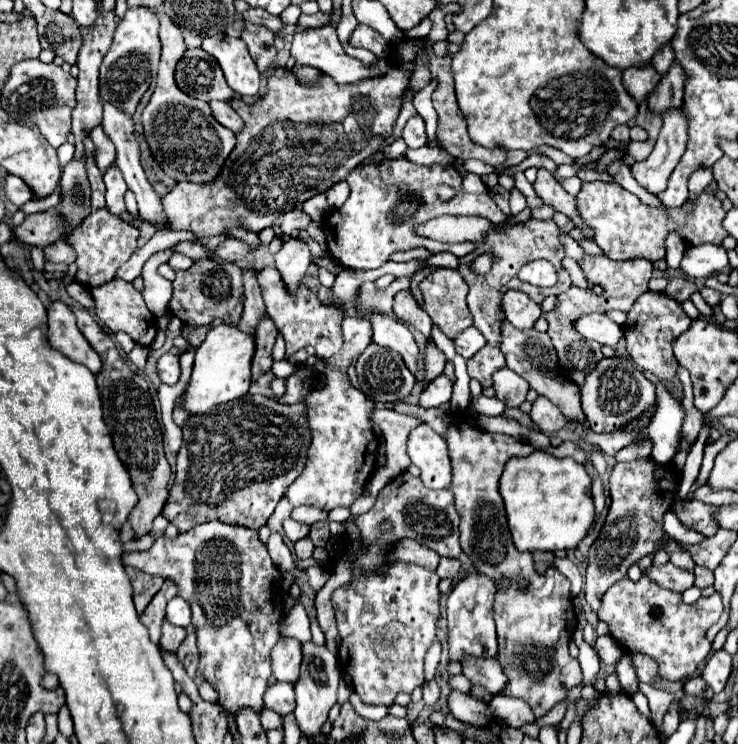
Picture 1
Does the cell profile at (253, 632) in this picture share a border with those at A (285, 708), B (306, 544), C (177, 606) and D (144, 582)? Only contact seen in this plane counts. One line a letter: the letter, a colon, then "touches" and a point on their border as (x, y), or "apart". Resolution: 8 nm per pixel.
A: touches (265, 692)
B: apart
C: touches (188, 604)
D: touches (150, 573)

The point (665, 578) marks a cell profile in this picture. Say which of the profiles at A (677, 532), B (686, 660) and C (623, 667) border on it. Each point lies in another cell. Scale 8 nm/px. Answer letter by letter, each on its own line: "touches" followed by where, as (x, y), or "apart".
A: apart
B: touches (661, 585)
C: apart

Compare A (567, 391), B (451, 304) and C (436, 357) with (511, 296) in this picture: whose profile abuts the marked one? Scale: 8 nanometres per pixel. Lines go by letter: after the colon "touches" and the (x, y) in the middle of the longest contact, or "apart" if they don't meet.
A: touches (517, 327)
B: apart
C: apart

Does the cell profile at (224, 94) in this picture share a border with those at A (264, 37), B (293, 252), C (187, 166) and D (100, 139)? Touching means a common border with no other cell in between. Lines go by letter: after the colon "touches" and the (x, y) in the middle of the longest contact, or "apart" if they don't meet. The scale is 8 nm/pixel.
A: apart
B: apart
C: touches (180, 87)
D: apart

